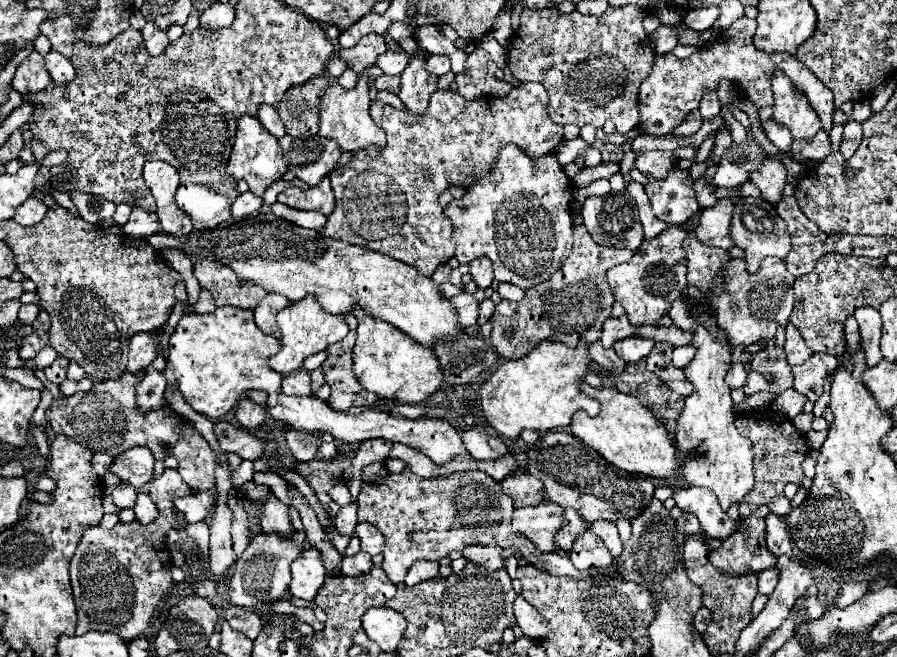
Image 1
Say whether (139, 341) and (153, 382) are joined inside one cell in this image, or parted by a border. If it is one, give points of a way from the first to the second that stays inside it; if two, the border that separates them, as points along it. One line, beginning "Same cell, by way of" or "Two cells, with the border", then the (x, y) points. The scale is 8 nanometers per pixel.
Two cells, with the border (146, 369), (149, 368), (150, 364), (152, 364), (152, 362), (154, 362), (154, 360), (158, 357), (160, 348)

